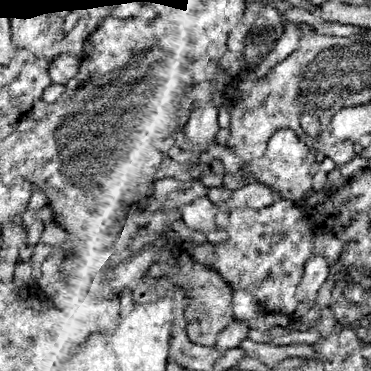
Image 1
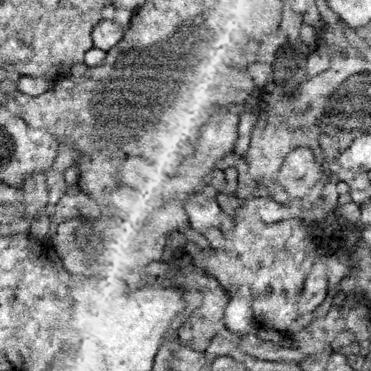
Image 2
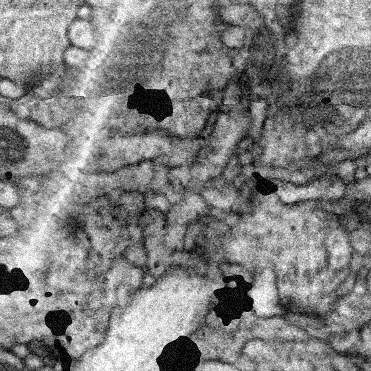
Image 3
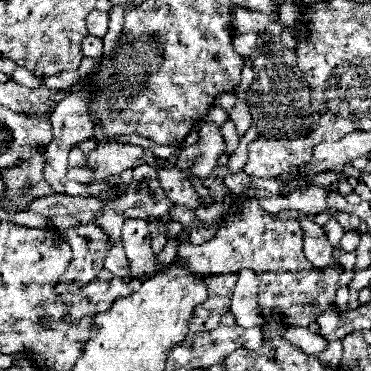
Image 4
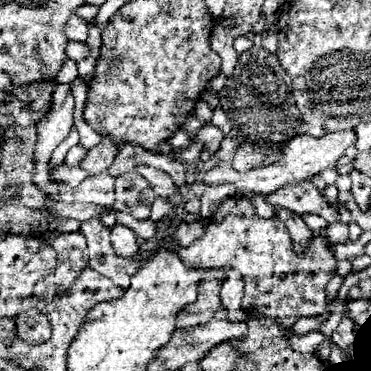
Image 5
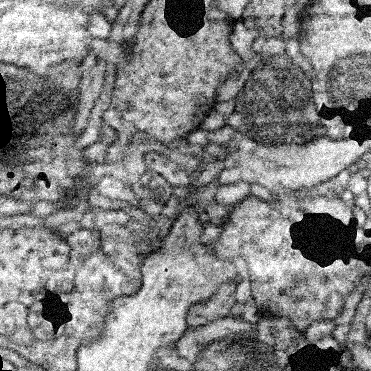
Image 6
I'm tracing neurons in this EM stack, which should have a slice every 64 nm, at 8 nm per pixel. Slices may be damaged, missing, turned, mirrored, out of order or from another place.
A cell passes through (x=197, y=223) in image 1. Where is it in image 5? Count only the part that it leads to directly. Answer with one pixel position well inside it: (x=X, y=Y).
(x=163, y=186)

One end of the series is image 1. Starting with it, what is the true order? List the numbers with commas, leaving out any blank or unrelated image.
1, 2, 3, 4, 5, 6

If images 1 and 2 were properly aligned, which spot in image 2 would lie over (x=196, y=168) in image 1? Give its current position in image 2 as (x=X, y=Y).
(x=210, y=173)

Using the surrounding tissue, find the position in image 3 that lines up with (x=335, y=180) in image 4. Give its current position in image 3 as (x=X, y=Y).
(x=353, y=170)

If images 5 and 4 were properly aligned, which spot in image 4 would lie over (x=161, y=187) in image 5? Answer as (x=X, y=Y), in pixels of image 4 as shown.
(x=177, y=185)

